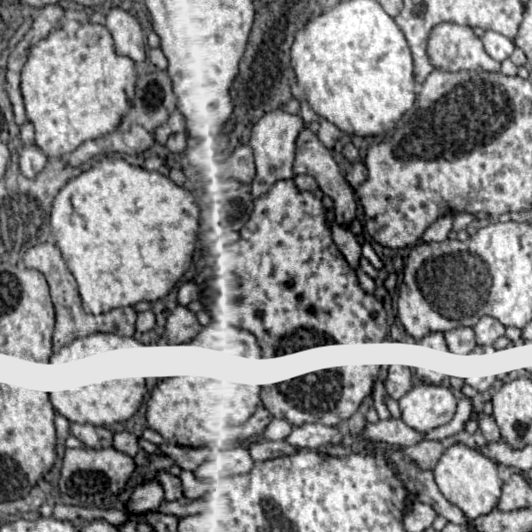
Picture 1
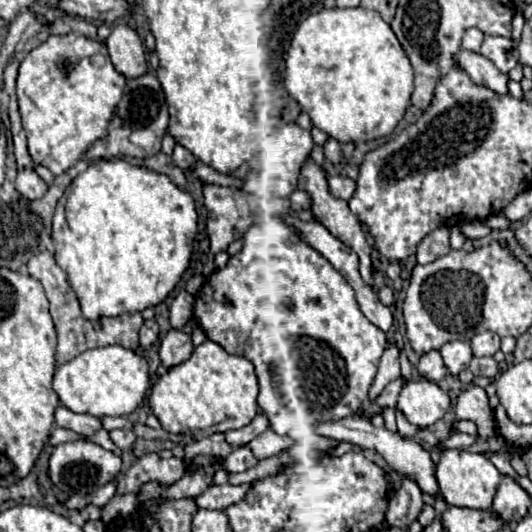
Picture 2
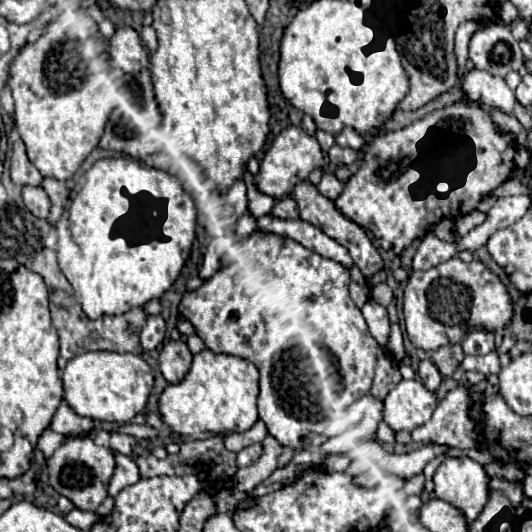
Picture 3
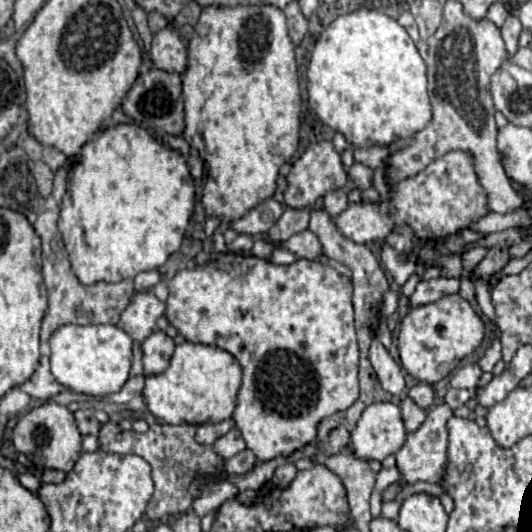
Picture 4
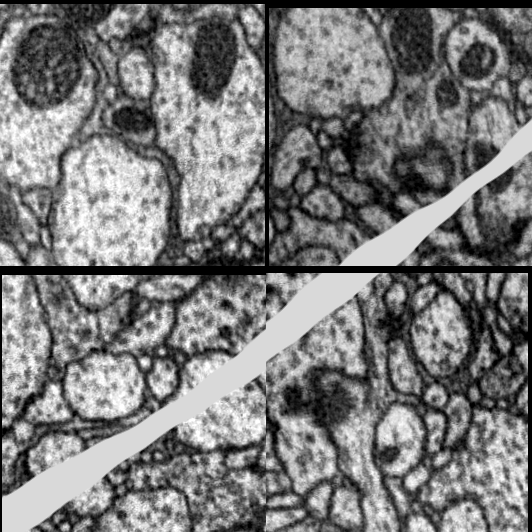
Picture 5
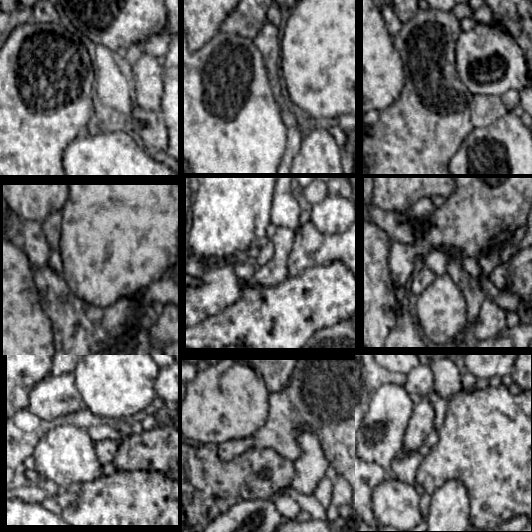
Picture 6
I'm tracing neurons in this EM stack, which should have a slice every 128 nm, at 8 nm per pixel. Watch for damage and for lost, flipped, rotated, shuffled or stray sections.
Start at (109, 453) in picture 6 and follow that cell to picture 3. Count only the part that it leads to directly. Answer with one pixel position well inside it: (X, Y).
(125, 444)

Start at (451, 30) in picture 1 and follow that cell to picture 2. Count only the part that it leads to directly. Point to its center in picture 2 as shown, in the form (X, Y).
(483, 72)

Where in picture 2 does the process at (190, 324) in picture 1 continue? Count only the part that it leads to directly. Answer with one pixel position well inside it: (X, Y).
(177, 347)

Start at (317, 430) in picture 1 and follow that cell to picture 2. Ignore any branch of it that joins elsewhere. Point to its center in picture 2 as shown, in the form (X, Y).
(405, 457)

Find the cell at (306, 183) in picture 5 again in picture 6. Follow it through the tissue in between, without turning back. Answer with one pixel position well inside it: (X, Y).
(315, 192)

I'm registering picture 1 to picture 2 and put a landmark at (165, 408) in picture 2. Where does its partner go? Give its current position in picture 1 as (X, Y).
(165, 421)

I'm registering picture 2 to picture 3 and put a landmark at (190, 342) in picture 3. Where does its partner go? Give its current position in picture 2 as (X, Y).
(187, 341)

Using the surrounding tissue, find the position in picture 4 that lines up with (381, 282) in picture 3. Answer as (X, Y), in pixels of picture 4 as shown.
(380, 304)

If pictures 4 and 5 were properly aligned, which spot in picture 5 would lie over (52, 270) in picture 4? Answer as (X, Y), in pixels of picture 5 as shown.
(53, 305)

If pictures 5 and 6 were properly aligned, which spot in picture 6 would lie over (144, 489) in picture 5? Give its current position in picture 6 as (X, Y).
(144, 465)

